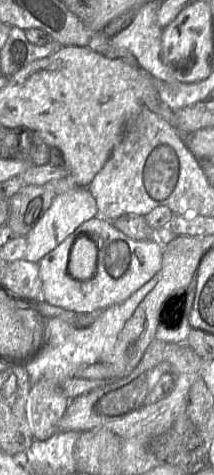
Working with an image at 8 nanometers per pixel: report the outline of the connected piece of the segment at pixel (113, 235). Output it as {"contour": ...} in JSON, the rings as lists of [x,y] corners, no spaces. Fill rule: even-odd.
{"contour":[[[95,216],[77,227],[73,233],[38,262],[44,299],[50,305],[84,313],[105,310],[113,305],[122,303],[161,270],[163,247],[164,246],[156,239],[133,240],[119,231],[111,221],[100,216]],[[80,232],[83,233],[82,236],[84,236],[84,238],[88,238],[93,242],[97,249],[97,267],[95,274],[92,278],[84,281],[73,278],[68,271],[70,251],[75,241],[73,238]]]}

